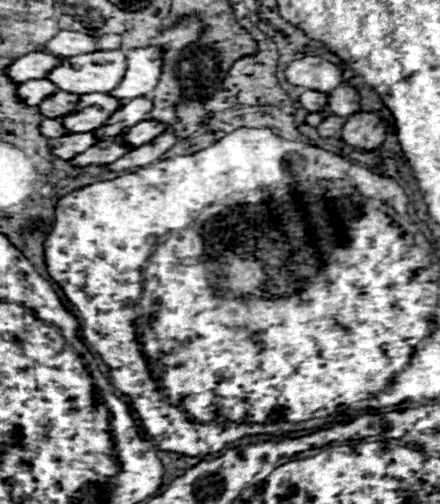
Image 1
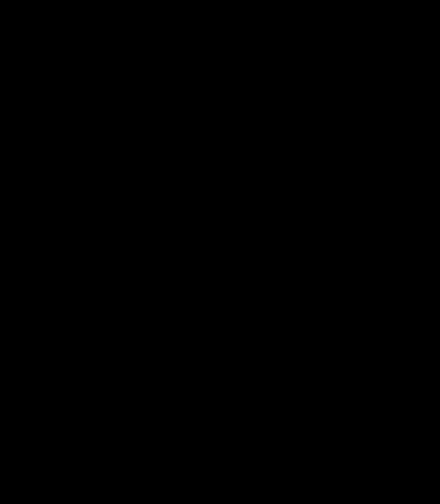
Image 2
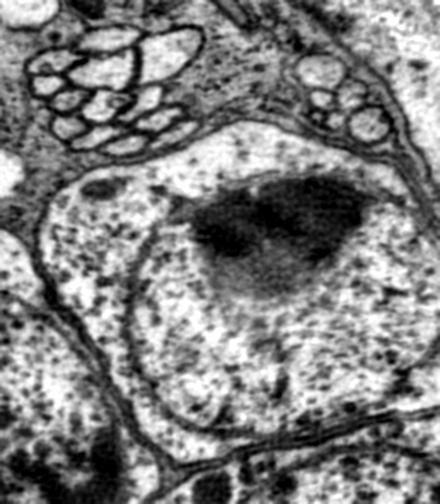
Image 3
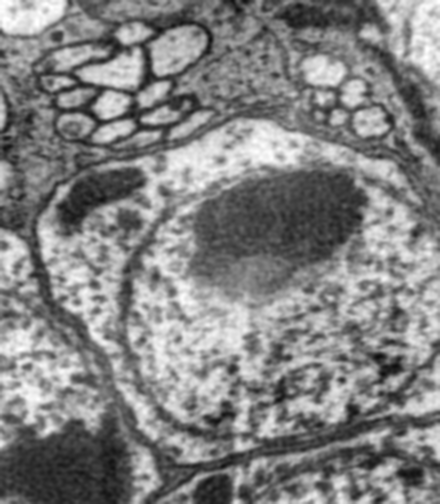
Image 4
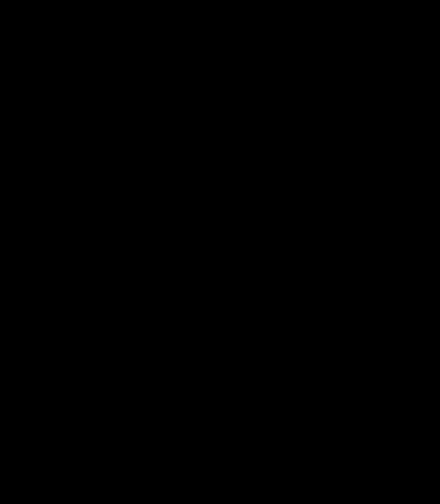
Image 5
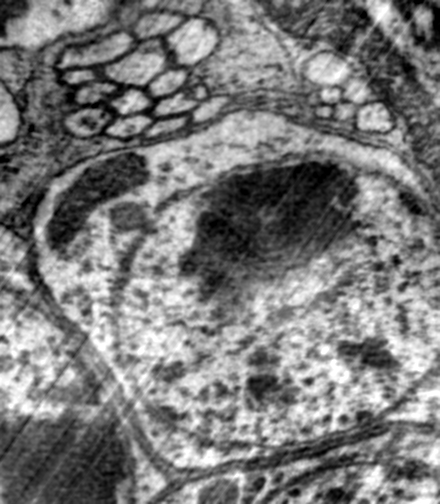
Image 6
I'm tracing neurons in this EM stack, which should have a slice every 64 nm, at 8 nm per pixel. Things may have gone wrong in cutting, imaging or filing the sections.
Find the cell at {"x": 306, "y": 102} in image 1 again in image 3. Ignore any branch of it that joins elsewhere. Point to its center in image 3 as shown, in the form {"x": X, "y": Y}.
{"x": 326, "y": 101}

